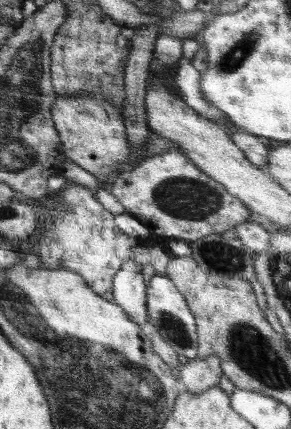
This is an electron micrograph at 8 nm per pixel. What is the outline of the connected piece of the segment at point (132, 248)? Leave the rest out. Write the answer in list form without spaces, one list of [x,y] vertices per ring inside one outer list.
[[[67,183],[57,195],[60,210],[43,228],[40,240],[39,259],[43,267],[79,274],[93,292],[107,301],[113,301],[112,281],[123,262],[133,260],[141,270],[143,266],[151,265],[158,275],[166,276],[166,267],[173,260],[173,253],[165,245],[150,246],[123,234],[115,225],[114,214],[101,206],[95,192],[79,184]]]

